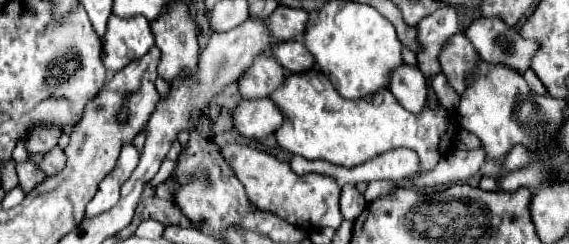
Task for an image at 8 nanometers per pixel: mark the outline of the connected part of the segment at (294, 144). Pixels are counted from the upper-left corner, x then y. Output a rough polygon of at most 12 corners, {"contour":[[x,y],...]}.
{"contour":[[316,68],[270,100],[278,146],[352,168],[386,150],[422,172],[452,148],[452,110],[390,90],[348,100]]}

